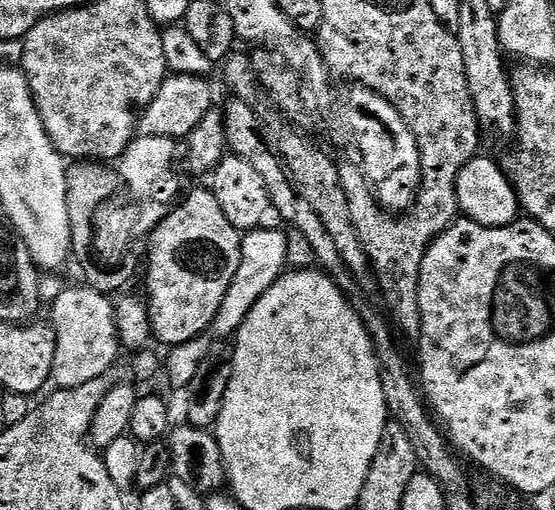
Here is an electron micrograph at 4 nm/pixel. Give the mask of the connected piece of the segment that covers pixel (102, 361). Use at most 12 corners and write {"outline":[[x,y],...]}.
{"outline":[[67,286],[53,299],[55,388],[119,362],[111,296]]}

